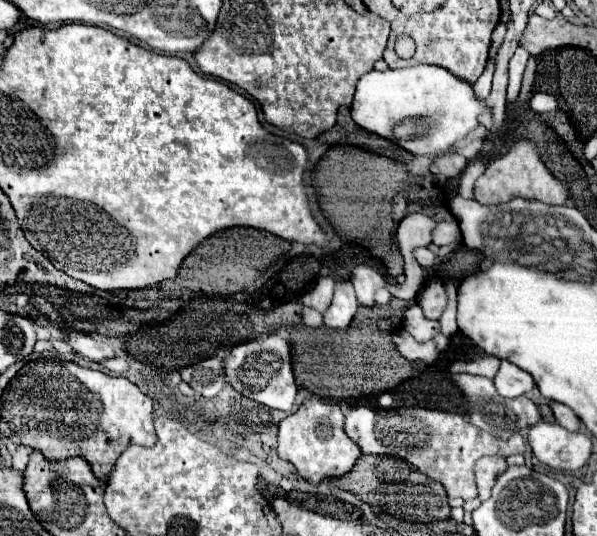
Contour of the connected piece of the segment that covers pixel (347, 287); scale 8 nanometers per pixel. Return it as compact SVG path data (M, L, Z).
M349 280L337 282L333 302L323 314L325 326L327 328L339 328L339 330L347 328L351 324L357 308L359 308L359 304L357 304L357 298L355 298L353 284Z

